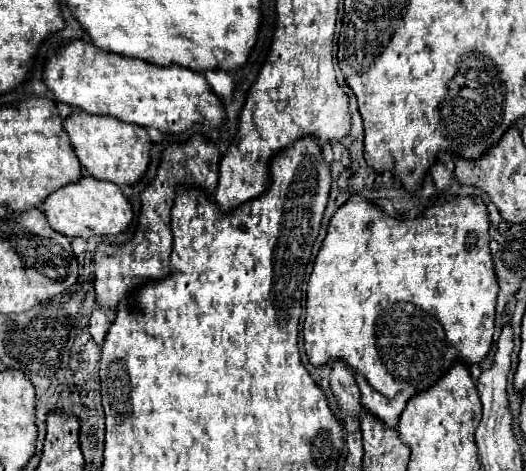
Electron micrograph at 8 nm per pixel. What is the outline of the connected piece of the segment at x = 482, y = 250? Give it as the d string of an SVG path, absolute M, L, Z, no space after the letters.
M351 194L351 198L333 214L329 222L327 236L323 240L323 246L315 258L313 272L307 284L307 302L305 302L305 352L309 356L309 362L313 366L327 364L335 358L347 362L355 372L357 372L357 386L361 388L361 402L363 406L381 418L387 426L397 426L399 416L411 396L417 392L425 390L427 386L435 384L455 360L463 360L465 364L481 362L493 340L493 326L495 326L495 300L497 300L497 276L493 270L493 260L489 252L489 216L487 216L487 206L479 196L445 196L437 198L435 204L431 204L421 216L409 220L409 218L399 218L399 216L389 216L383 212L375 202L365 200L361 194Z

